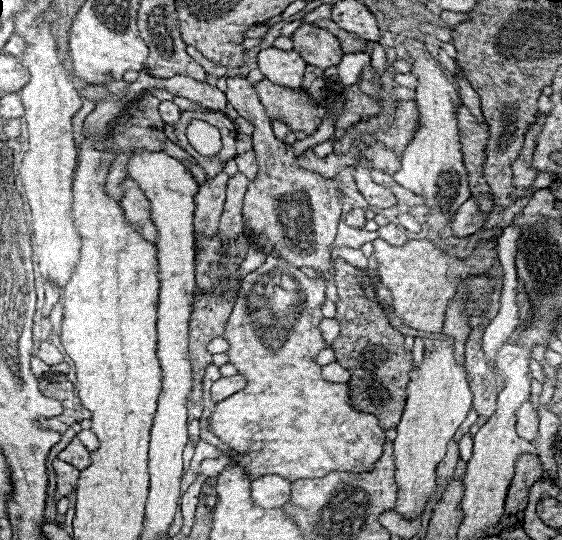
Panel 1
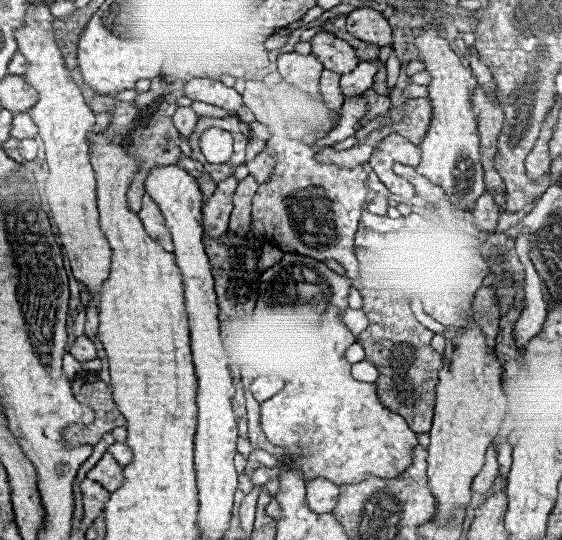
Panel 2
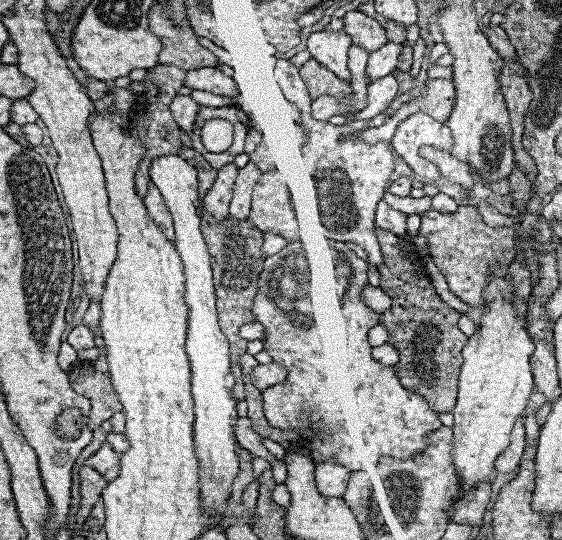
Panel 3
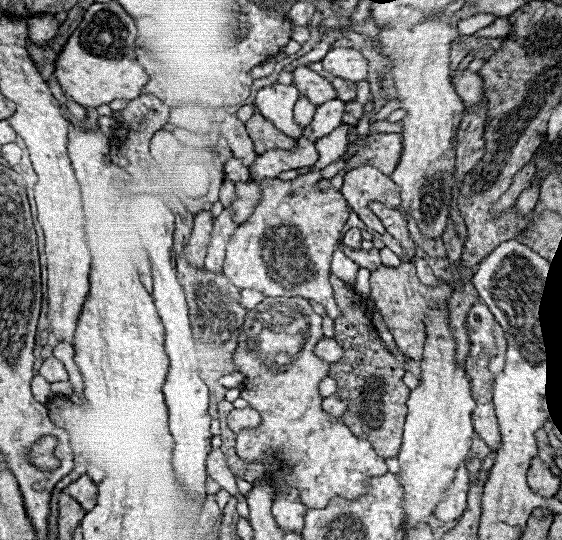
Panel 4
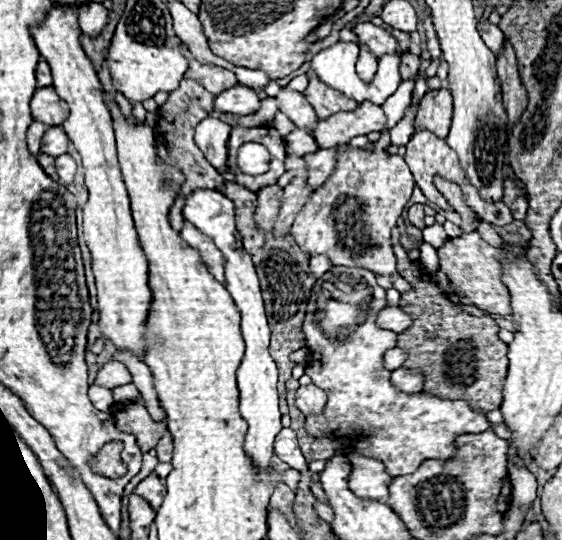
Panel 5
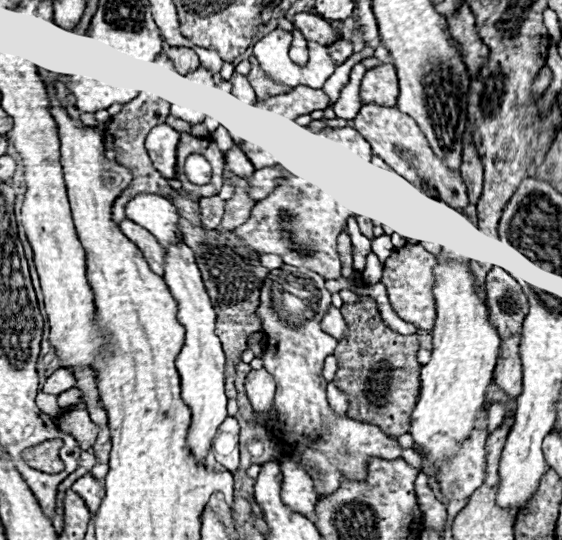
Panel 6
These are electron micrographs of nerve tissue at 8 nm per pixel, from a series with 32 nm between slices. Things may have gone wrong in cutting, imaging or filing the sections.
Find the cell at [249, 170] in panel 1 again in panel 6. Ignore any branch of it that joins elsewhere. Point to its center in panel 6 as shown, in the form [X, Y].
[265, 181]

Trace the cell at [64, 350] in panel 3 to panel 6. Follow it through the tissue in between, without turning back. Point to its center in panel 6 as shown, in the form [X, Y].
[47, 403]

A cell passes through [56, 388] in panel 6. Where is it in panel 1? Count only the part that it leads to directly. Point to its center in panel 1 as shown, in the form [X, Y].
[49, 353]

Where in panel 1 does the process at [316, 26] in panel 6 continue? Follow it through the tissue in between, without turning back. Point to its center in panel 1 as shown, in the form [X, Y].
[320, 47]

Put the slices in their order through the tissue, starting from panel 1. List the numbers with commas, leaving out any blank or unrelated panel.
1, 2, 3, 4, 5, 6

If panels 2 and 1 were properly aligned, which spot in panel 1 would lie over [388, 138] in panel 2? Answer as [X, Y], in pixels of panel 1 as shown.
[369, 143]

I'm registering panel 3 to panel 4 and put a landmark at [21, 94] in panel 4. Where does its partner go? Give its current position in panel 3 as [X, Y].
[40, 71]

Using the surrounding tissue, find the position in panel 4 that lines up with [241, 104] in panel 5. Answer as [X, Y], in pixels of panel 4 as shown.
[195, 123]

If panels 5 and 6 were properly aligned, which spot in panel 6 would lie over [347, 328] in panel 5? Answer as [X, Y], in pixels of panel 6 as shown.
[299, 321]

